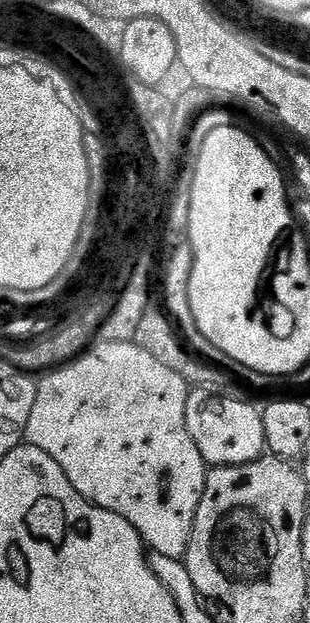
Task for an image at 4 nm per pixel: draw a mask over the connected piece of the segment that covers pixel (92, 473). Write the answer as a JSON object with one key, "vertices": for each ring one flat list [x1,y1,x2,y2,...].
{"vertices":[[95,342,77,359,43,374,41,379,42,384,39,385,38,391,33,392,32,417,28,417,25,442,36,449,44,449,44,453,48,453,48,457,52,457,52,461,56,461,56,465,60,465,60,469,64,469,64,477,68,477,68,481,72,481,72,489,76,489,76,493,80,493,80,497,84,497,100,509,108,509,112,513,124,517,124,521,128,521,128,525,132,525,132,529,136,529,136,533,140,533,143,543,153,554,185,560,188,541,192,537,192,525,196,521,196,509,200,505,200,497,204,493,208,470,208,464,204,461,200,449,196,449,196,441,192,441,192,433,188,433,186,406,191,393,188,384,179,375,172,373,172,369,168,369,168,365,160,365,160,361,156,361,156,357,152,357,152,353,144,353,144,349,140,349,134,342]]}

